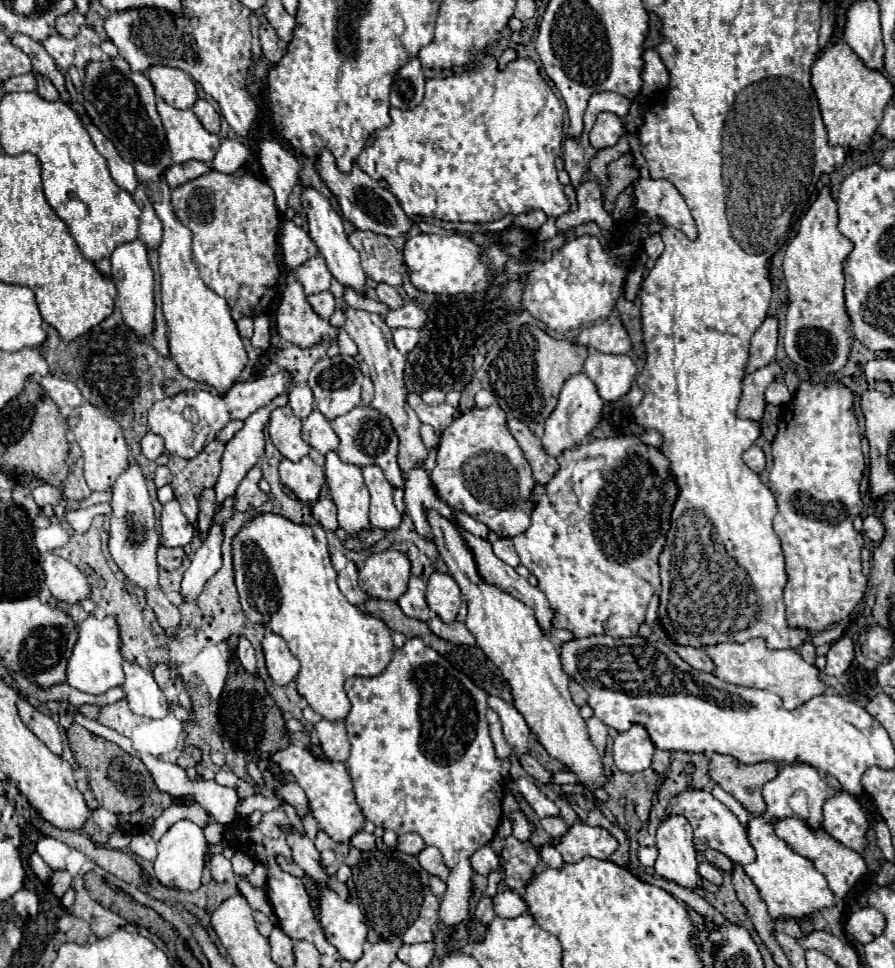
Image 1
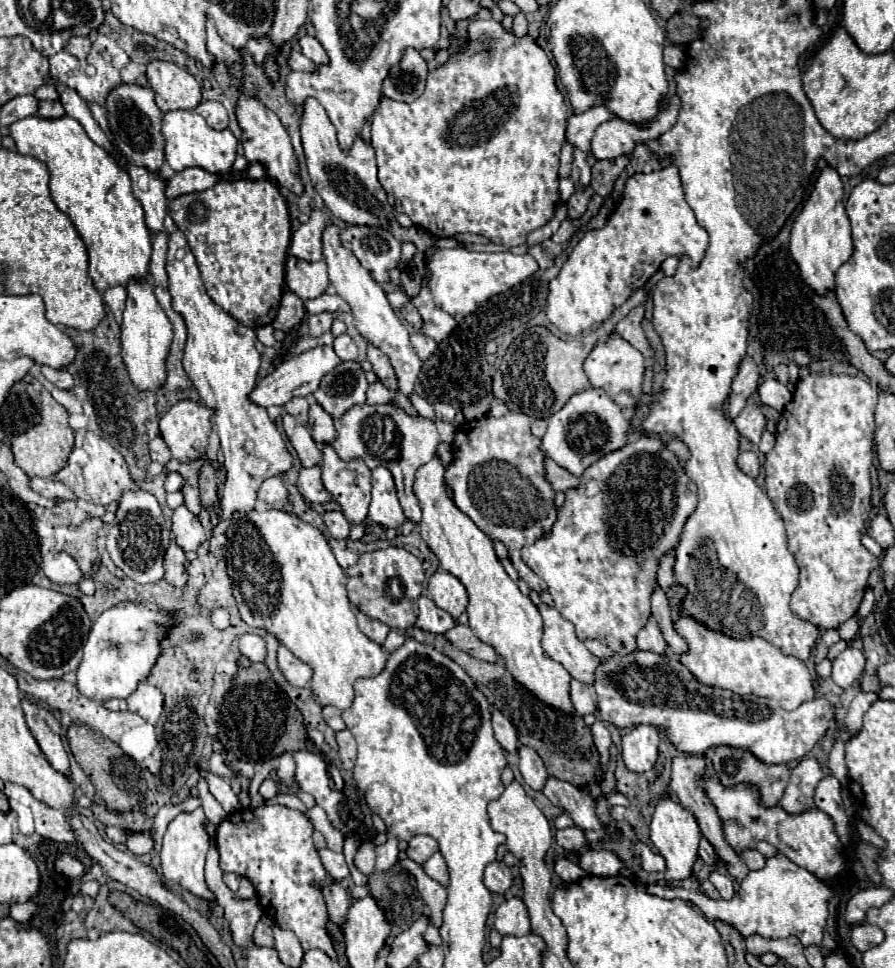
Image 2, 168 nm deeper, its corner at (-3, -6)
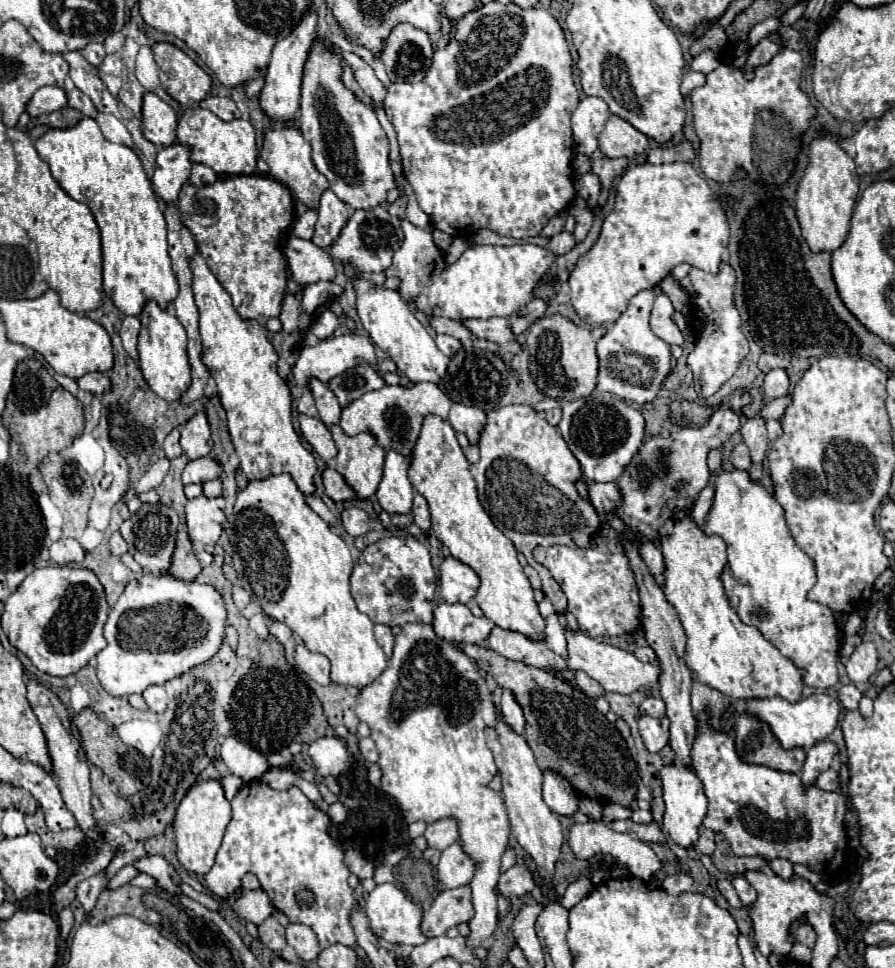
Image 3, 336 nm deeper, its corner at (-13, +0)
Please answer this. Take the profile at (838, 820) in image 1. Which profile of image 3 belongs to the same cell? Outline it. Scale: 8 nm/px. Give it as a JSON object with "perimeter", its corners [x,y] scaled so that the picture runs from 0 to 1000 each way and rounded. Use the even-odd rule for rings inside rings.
{"perimeter":[[[924,794],[913,803],[911,811],[915,811],[915,815],[920,817],[937,817],[937,801],[931,794]]]}

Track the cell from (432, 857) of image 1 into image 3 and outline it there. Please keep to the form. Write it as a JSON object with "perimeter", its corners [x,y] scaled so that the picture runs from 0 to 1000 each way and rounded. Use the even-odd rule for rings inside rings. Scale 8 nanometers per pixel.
{"perimeter":[[[506,871],[493,879],[488,904],[491,910],[502,918],[524,912],[524,908],[528,906],[528,889],[515,879],[513,871]]]}

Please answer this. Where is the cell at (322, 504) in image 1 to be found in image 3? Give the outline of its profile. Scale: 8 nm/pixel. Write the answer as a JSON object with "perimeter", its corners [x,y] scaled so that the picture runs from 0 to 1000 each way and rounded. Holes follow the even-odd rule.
{"perimeter":[[[390,524],[381,528],[381,540],[385,544],[385,549],[394,555],[399,553],[408,553],[412,549],[412,534],[406,526],[401,524]]]}

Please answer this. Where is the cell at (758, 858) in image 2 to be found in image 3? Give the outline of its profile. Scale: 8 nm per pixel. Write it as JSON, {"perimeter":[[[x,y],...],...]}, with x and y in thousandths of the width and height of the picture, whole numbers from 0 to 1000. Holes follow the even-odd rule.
{"perimeter":[[[861,887],[861,889],[859,889],[859,896],[861,896],[868,904],[873,904],[875,908],[882,908],[882,906],[886,904],[884,892],[882,892],[879,887]]]}

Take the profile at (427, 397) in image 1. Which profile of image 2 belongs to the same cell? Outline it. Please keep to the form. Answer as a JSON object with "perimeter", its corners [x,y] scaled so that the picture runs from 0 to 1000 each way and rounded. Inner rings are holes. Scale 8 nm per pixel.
{"perimeter":[[[488,416],[488,418],[486,418],[486,429],[488,429],[493,435],[504,437],[504,435],[508,433],[511,425],[508,425],[504,418],[499,418],[499,416]]]}

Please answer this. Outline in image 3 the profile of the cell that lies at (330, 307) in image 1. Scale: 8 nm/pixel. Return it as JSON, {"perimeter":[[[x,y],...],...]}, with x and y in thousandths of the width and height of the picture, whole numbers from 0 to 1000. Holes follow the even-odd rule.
{"perimeter":[[[363,319],[347,336],[347,344],[354,346],[356,350],[365,350],[368,346],[372,346],[372,342],[379,338],[379,327],[370,321],[370,319]]]}

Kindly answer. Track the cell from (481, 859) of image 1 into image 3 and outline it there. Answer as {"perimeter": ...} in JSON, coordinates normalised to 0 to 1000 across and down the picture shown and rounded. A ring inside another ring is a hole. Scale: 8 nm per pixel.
{"perimeter":[[[573,894],[560,904],[555,916],[562,927],[573,929],[573,927],[582,927],[591,923],[598,916],[598,910],[596,910],[593,900],[587,894]]]}

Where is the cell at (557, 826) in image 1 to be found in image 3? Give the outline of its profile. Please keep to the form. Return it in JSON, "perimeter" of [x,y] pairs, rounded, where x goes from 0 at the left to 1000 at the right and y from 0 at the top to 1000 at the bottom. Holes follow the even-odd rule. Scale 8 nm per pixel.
{"perimeter":[[[647,850],[647,852],[640,852],[638,858],[636,858],[636,875],[640,877],[640,881],[649,887],[658,887],[663,885],[665,881],[680,881],[685,883],[685,887],[689,892],[696,892],[696,894],[703,894],[701,898],[705,898],[705,902],[718,910],[725,910],[725,906],[730,902],[734,902],[739,898],[739,889],[734,887],[734,883],[714,867],[707,867],[705,863],[701,861],[689,861],[680,854],[676,854],[674,850]]]}

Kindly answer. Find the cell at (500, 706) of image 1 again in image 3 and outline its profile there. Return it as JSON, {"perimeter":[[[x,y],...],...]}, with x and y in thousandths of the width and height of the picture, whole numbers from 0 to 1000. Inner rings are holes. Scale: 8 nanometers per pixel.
{"perimeter":[[[618,794],[607,796],[607,825],[622,842],[638,844],[645,838],[645,819],[631,803]]]}

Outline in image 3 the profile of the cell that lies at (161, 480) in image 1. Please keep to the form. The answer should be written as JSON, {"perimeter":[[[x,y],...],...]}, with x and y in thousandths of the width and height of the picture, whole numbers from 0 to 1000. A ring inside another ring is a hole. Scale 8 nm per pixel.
{"perimeter":[[[225,472],[218,476],[211,476],[204,485],[204,501],[211,499],[227,499],[229,495],[242,495],[247,491],[249,482],[234,472]]]}

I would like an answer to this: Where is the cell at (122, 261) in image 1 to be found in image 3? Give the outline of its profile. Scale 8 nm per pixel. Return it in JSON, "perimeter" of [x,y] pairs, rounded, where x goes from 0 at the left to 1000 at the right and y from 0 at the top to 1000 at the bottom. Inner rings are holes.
{"perimeter":[[[164,311],[158,321],[158,342],[155,342],[155,379],[158,385],[180,412],[200,412],[207,400],[211,400],[211,373],[209,373],[209,346],[204,336],[196,325],[191,325],[187,319],[180,319],[175,311]]]}

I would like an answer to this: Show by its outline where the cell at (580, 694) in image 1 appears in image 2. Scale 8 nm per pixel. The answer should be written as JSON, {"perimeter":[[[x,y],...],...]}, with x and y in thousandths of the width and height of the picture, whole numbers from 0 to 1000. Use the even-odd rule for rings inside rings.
{"perimeter":[[[638,704],[638,724],[640,730],[647,739],[656,739],[656,737],[665,737],[665,722],[663,722],[663,712],[654,706],[647,704]]]}

